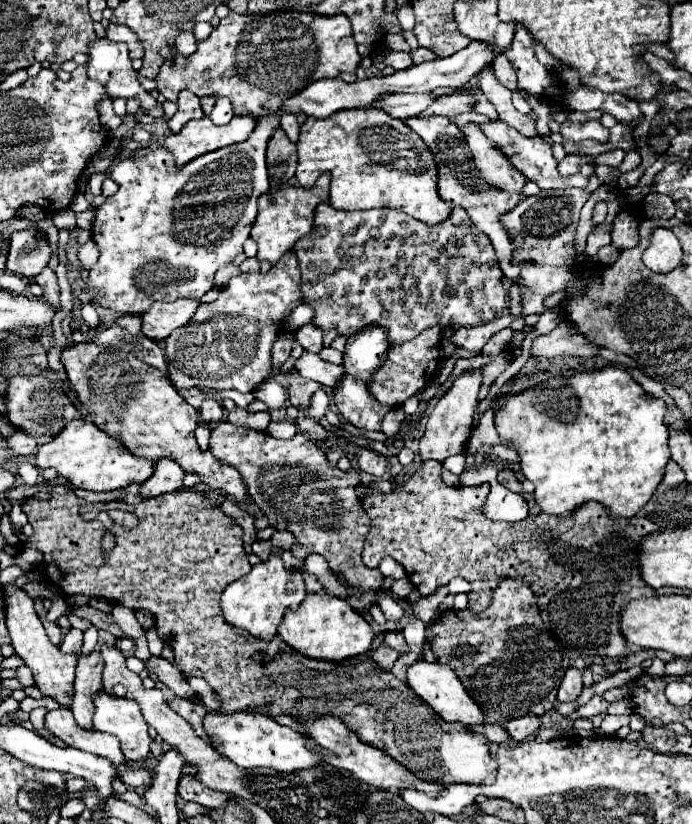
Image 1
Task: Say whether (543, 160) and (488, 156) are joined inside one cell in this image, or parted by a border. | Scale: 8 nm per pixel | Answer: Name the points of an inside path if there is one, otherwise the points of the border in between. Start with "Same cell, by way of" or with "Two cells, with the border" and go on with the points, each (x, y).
Two cells, with the border (476, 125), (490, 140), (490, 143), (494, 143), (498, 151), (501, 151), (502, 155), (505, 155), (506, 159), (528, 181)

